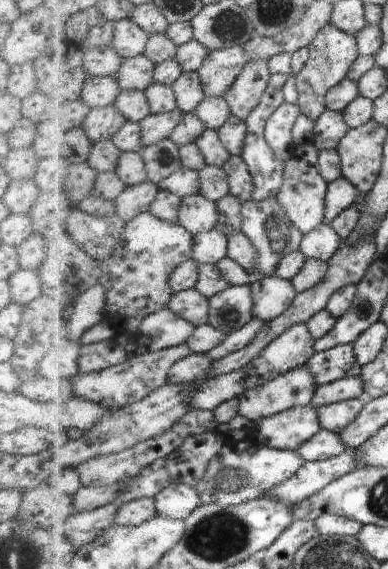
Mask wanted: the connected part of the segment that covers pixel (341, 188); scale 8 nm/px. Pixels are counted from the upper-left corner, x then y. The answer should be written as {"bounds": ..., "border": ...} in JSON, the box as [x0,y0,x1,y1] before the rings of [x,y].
{"bounds":[324,176,362,225],"border":[[[345,176],[331,182],[326,199],[326,218],[324,223],[331,225],[337,219],[337,215],[341,215],[349,207],[353,207],[362,197],[361,191]]]}

